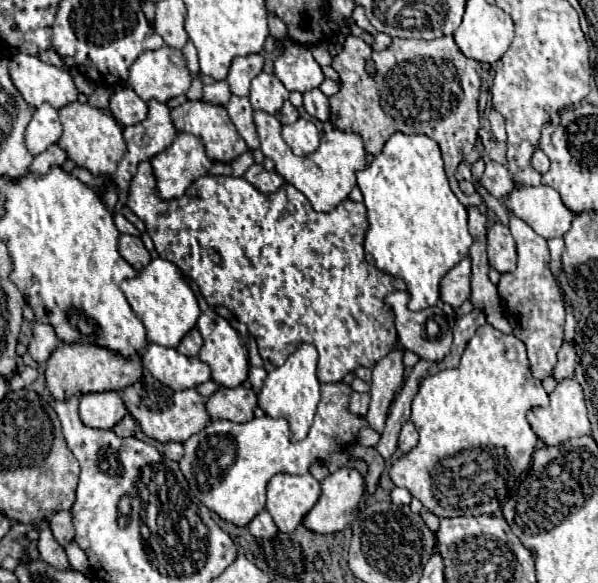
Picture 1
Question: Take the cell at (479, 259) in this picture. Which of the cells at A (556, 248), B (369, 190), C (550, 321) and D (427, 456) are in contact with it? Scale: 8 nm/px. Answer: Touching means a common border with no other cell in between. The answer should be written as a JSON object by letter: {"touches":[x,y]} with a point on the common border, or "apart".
{"A":"apart","B":{"touches":[469,232]},"C":{"touches":[503,309]},"D":{"touches":[498,329]}}

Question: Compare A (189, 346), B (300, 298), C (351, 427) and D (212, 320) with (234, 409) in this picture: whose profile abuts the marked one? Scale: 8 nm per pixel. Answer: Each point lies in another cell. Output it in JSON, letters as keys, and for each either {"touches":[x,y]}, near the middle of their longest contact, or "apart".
{"A":"apart","B":"apart","C":{"touches":[232,421]},"D":{"touches":[231,387]}}

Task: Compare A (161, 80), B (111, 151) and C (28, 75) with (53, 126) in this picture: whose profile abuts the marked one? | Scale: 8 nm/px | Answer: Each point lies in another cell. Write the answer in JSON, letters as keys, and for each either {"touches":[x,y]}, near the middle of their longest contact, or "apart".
{"A":"apart","B":{"touches":[61,126]},"C":{"touches":[46,102]}}

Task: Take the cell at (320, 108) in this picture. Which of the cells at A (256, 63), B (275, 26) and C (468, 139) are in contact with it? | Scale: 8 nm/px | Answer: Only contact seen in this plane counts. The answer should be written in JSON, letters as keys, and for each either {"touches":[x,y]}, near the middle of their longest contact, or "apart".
{"A":"apart","B":"apart","C":{"touches":[329,105]}}

